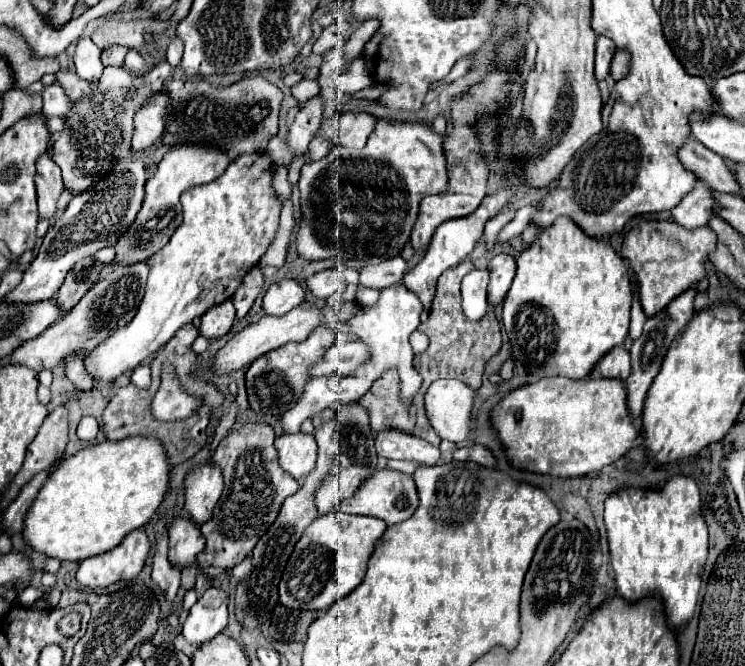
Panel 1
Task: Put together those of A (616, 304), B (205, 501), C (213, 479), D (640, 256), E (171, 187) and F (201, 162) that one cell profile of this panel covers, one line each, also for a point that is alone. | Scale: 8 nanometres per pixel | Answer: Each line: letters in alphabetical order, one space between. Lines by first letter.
A
B C
D
E F

